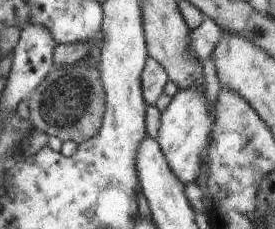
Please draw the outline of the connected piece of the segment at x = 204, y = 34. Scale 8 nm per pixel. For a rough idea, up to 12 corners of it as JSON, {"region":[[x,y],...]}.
{"region":[[204,16],[190,29],[189,51],[203,66],[221,41],[223,31]]}

